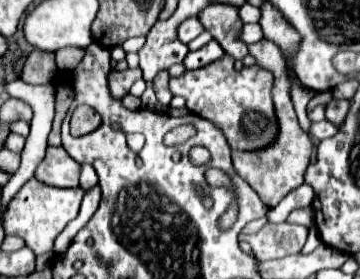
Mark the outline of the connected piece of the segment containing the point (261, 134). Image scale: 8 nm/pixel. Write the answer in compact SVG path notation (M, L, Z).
M225 55L207 67L185 71L181 77L171 79L171 93L187 99L187 109L207 121L211 121L219 131L223 131L231 149L239 151L259 151L269 147L279 135L279 121L275 115L271 99L273 75L259 65L243 67L237 71L233 59Z

